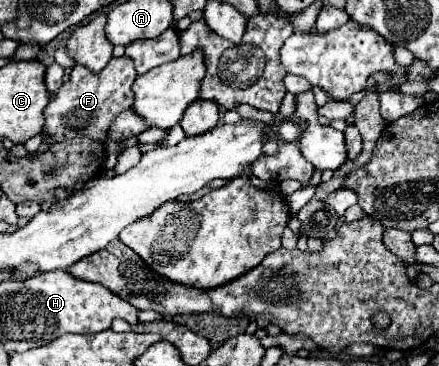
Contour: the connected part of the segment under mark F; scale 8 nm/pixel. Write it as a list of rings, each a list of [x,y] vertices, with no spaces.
[[[112,57],[108,65],[100,73],[90,73],[84,65],[74,65],[70,79],[62,85],[62,89],[56,93],[54,101],[50,101],[44,109],[46,125],[42,135],[52,135],[54,141],[66,141],[78,137],[90,137],[94,141],[106,141],[108,127],[112,121],[132,107],[134,103],[134,91],[132,83],[136,79],[134,61],[130,57]]]

